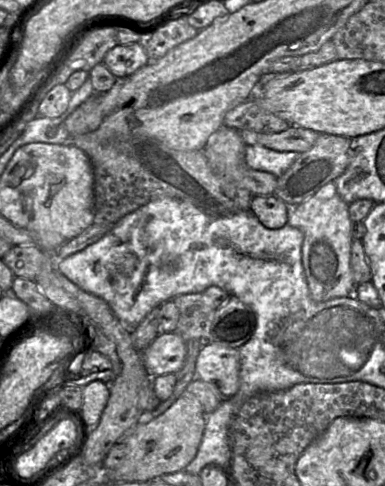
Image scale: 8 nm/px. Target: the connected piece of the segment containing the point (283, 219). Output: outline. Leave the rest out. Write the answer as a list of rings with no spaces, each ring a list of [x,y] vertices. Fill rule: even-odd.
[[[274,194],[268,196],[254,195],[250,211],[263,226],[269,229],[282,228],[287,224],[287,204]]]

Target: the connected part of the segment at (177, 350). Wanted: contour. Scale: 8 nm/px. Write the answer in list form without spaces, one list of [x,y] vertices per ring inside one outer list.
[[[163,332],[143,351],[142,361],[151,376],[177,373],[184,365],[186,342],[176,332]]]

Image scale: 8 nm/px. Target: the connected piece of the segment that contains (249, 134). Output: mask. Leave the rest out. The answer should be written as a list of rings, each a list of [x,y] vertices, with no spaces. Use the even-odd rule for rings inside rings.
[[[290,126],[278,133],[258,133],[248,129],[238,131],[246,145],[260,145],[280,152],[303,153],[309,150],[320,136],[320,133],[314,130],[299,126]]]

